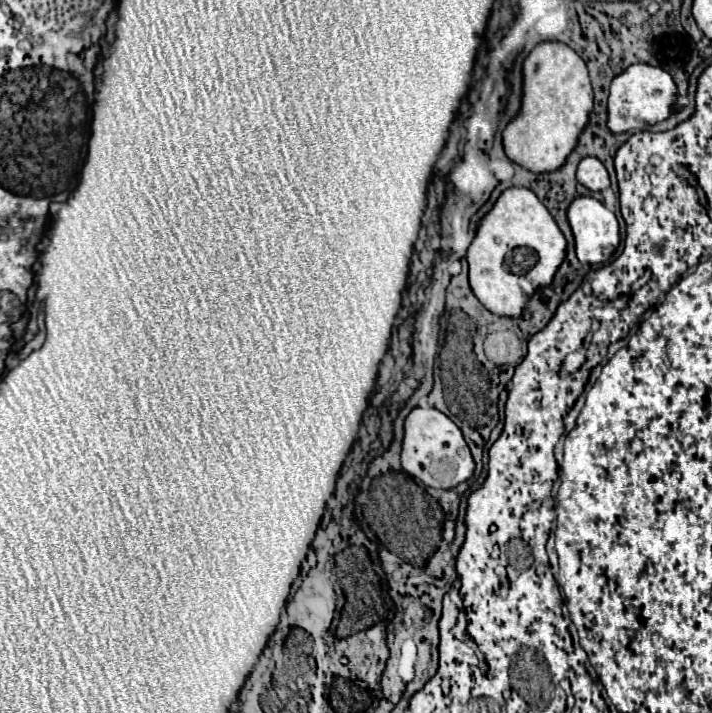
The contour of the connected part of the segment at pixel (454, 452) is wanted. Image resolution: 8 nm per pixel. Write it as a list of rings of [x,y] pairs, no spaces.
[[[413,407],[403,423],[403,449],[401,467],[415,479],[429,487],[451,489],[457,483],[467,481],[473,475],[475,463],[459,427],[435,407]]]

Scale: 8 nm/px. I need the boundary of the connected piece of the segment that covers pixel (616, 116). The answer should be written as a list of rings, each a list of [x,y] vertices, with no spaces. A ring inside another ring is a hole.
[[[645,63],[629,65],[623,73],[615,75],[609,85],[607,129],[613,135],[619,135],[631,129],[645,129],[647,125],[655,125],[667,119],[673,103],[675,103],[675,83],[667,71]]]

